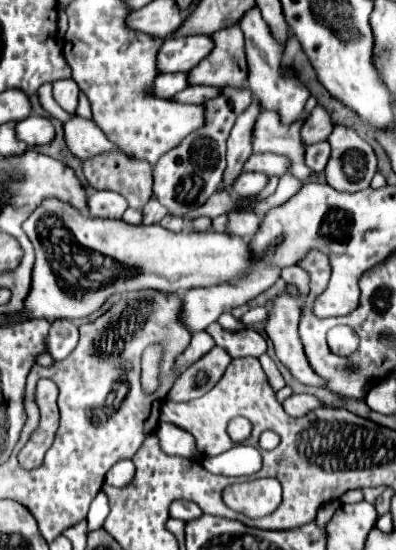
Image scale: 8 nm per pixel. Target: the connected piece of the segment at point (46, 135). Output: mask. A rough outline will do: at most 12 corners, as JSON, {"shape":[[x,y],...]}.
{"shape":[[29,116],[17,122],[17,136],[29,146],[51,144],[51,118]]}

